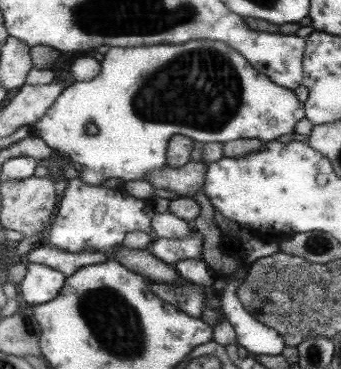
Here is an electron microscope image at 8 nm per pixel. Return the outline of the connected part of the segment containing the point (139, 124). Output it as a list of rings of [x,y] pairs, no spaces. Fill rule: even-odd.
[[[191,40],[187,44],[156,44],[150,47],[113,47],[109,48],[109,52],[105,54],[105,58],[101,63],[101,72],[94,80],[75,82],[71,86],[67,86],[62,94],[51,104],[51,108],[47,110],[46,115],[31,124],[31,136],[43,139],[54,151],[61,152],[65,156],[71,156],[73,162],[79,162],[85,166],[79,171],[79,177],[82,181],[86,181],[91,186],[104,186],[105,180],[108,178],[120,178],[121,181],[145,180],[151,170],[159,170],[166,166],[166,150],[169,146],[170,138],[173,135],[184,134],[194,141],[201,143],[218,143],[231,142],[239,139],[261,139],[263,142],[271,142],[283,136],[283,134],[291,134],[295,130],[295,125],[301,118],[306,116],[305,104],[297,99],[294,91],[285,88],[282,85],[275,84],[268,76],[260,73],[254,65],[249,64],[246,57],[239,54],[238,49],[231,48],[230,45],[222,42],[213,42],[213,40]]]

